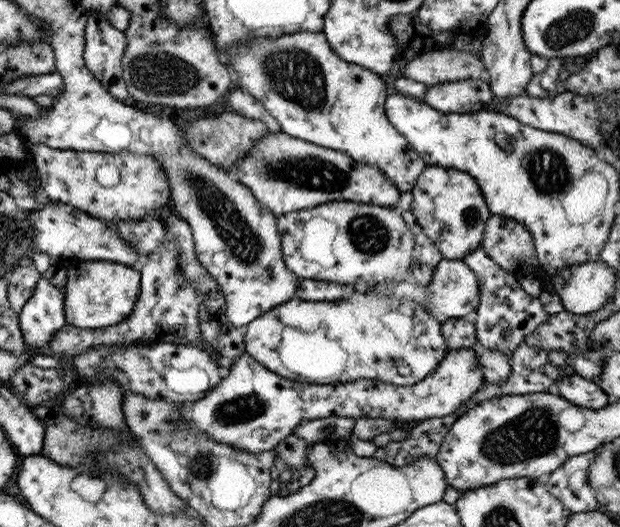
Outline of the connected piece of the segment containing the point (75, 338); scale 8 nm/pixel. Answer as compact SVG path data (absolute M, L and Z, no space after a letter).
M171 234L165 235L162 245L147 256L145 266L141 268L138 299L131 312L119 324L113 327L97 329L77 329L66 324L47 344L44 354L71 354L75 356L89 347L97 345L124 345L137 340L144 343L169 342L173 344L195 345L205 349L216 362L216 350L203 343L197 331L197 311L200 298L197 289L179 276L179 260L177 260L176 244Z

